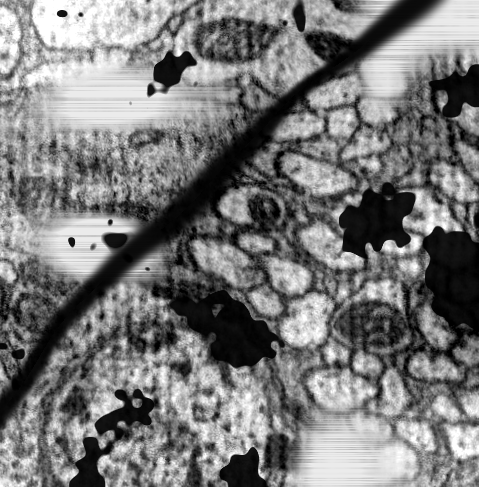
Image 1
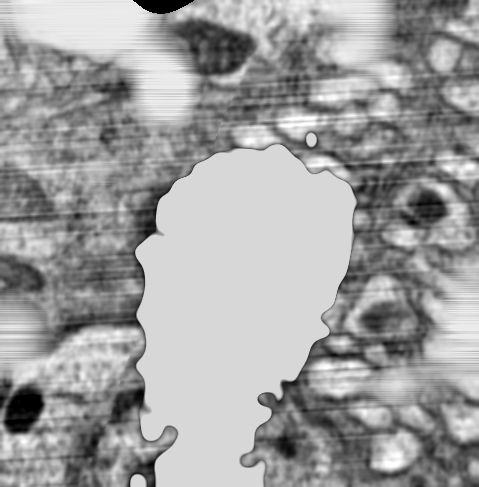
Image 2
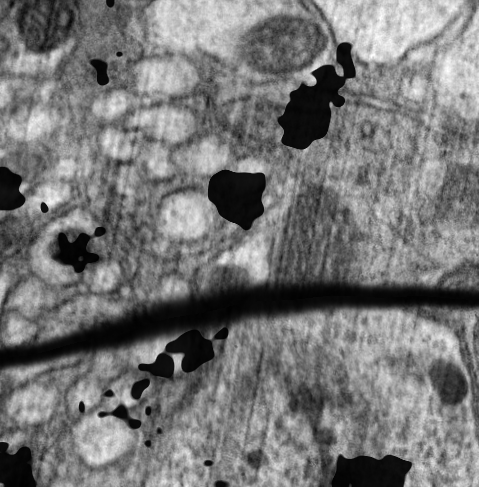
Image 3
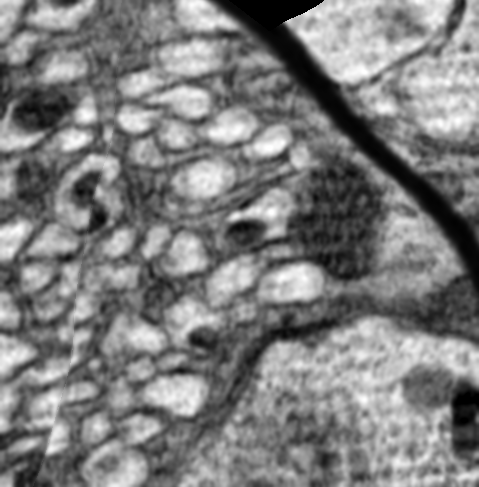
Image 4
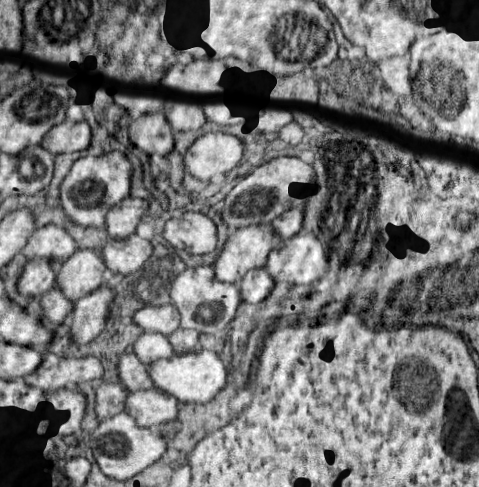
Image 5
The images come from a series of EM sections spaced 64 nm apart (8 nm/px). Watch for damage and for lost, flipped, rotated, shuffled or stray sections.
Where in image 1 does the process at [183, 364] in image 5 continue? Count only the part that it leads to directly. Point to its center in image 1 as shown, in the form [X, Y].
[336, 390]

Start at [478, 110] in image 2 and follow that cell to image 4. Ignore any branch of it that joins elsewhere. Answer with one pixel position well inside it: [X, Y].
[61, 68]

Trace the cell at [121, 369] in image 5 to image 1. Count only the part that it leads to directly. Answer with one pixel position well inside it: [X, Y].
[395, 397]

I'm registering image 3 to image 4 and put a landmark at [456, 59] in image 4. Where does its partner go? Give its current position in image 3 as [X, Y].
[477, 41]

